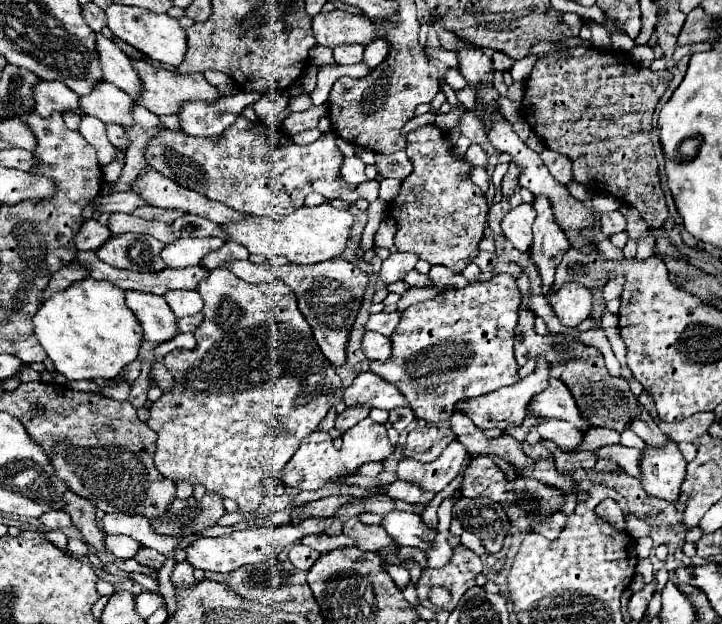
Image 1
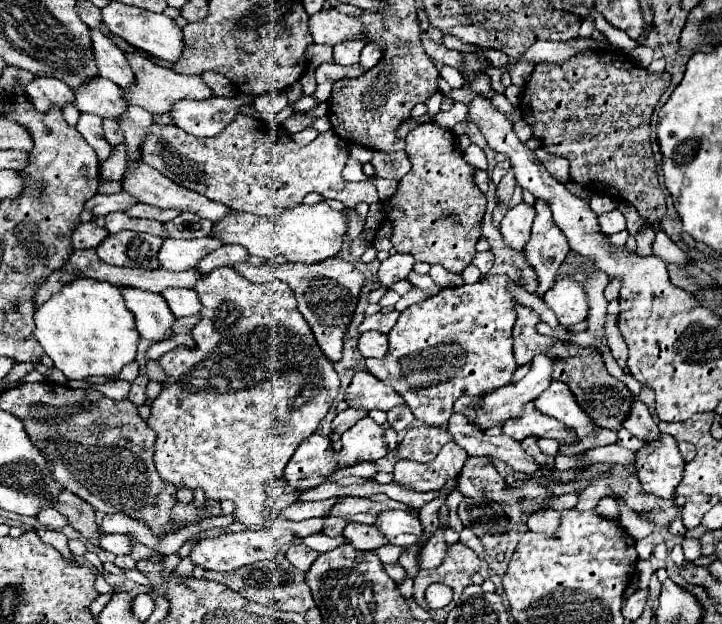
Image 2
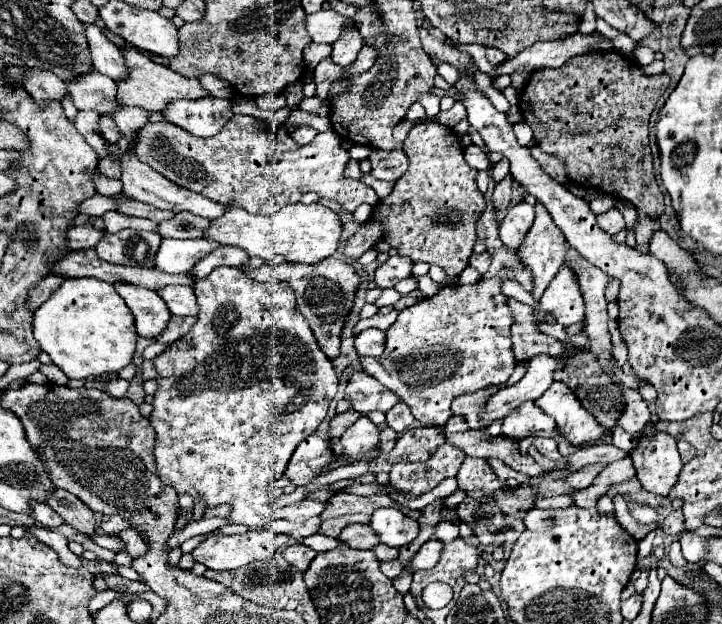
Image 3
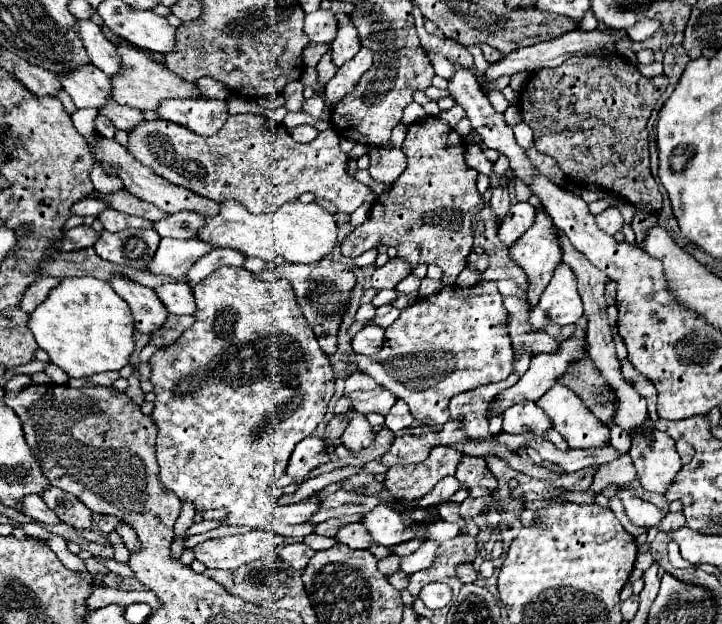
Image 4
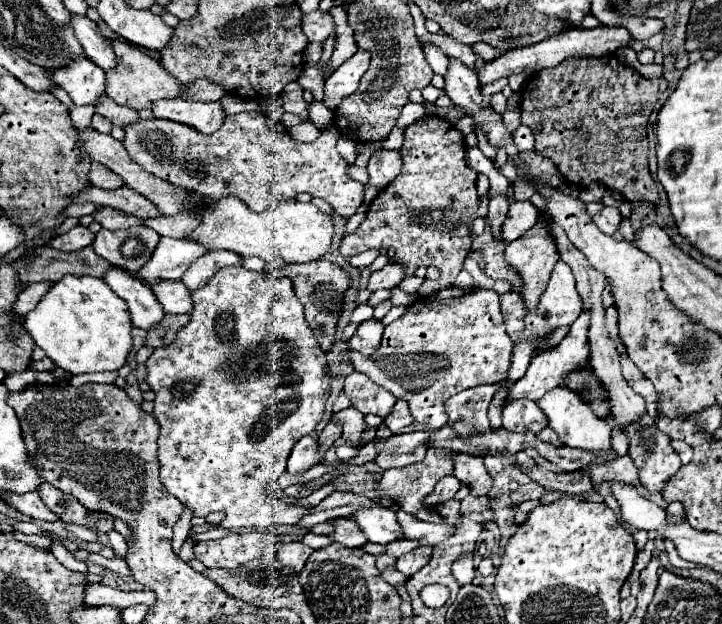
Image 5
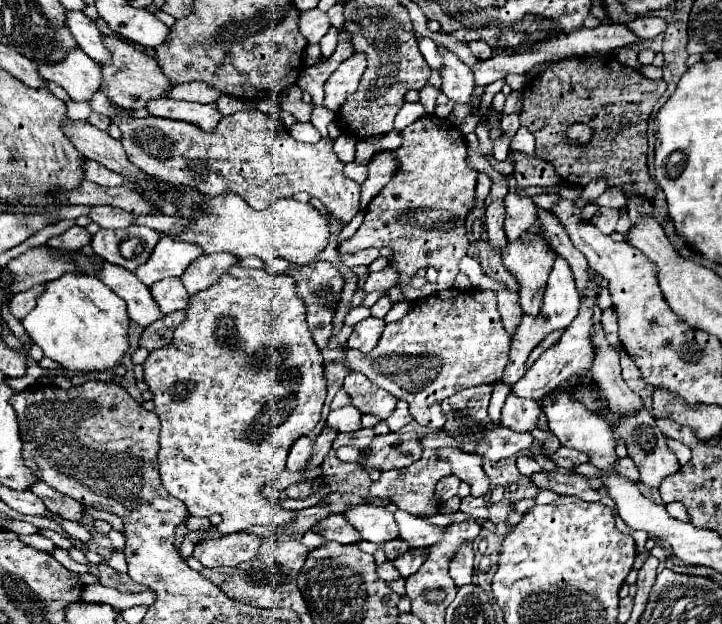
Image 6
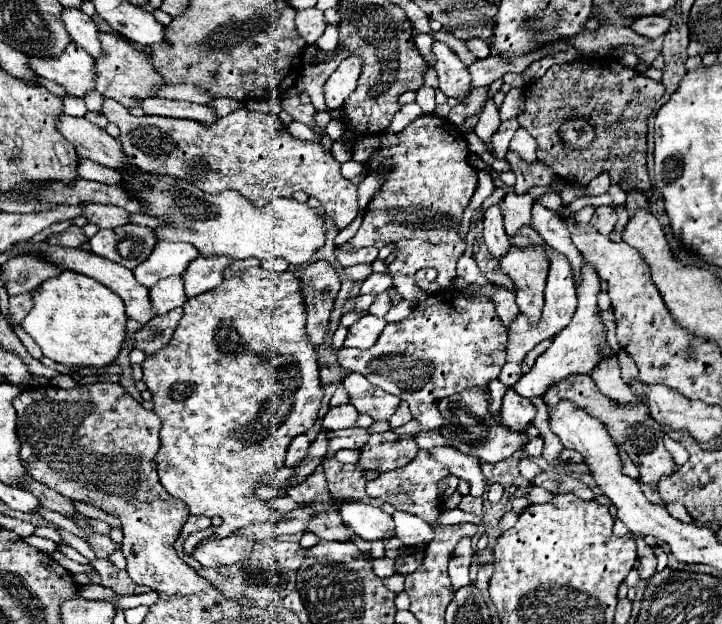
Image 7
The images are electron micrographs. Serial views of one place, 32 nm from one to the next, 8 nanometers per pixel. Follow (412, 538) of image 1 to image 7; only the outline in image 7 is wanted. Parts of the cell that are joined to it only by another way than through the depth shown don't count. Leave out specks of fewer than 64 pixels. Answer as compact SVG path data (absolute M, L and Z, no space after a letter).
M348 502L338 510L344 524L350 526L362 540L384 540L394 536L394 520L380 508L364 502Z

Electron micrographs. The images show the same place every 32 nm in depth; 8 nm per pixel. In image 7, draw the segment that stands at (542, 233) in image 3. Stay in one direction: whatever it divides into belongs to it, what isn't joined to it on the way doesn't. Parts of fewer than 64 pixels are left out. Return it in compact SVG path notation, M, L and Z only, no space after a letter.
M510 246L500 260L502 270L516 284L516 304L532 324L538 322L548 278L548 256L542 246Z

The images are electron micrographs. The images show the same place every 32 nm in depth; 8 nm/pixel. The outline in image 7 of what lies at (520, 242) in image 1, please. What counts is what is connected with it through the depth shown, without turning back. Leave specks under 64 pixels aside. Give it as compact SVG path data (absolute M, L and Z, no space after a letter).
M508 192L502 198L500 208L504 208L504 228L510 238L516 236L520 228L532 224L532 204L534 200L530 194L520 196L516 192Z

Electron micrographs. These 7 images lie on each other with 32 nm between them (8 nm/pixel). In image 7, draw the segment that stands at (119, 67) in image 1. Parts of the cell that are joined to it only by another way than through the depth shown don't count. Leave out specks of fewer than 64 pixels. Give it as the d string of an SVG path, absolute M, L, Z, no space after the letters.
M64 8L62 22L68 28L72 40L78 46L82 46L94 60L104 56L104 50L100 48L100 40L98 40L98 28L90 16L86 16L82 10L76 8Z

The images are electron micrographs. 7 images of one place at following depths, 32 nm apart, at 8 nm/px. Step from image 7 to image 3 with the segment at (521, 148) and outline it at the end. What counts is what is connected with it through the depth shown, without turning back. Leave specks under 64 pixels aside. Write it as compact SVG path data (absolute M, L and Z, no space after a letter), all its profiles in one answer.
M526 122L514 124L514 134L516 134L516 138L518 138L518 142L520 142L522 146L528 146L528 142L532 140L532 128L530 128Z

